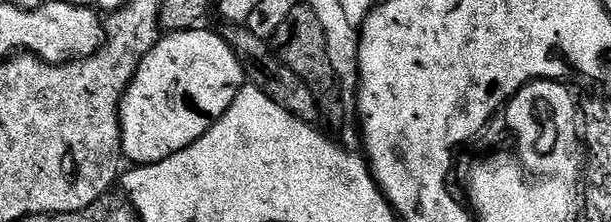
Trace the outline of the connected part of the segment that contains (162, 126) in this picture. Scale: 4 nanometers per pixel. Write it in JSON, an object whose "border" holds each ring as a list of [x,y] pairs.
{"border":[[[204,29],[172,31],[164,34],[155,48],[141,61],[133,81],[123,94],[119,106],[119,124],[124,156],[132,164],[160,163],[173,153],[181,153],[197,141],[233,105],[237,93],[245,86],[245,76],[231,46],[222,34]]]}

